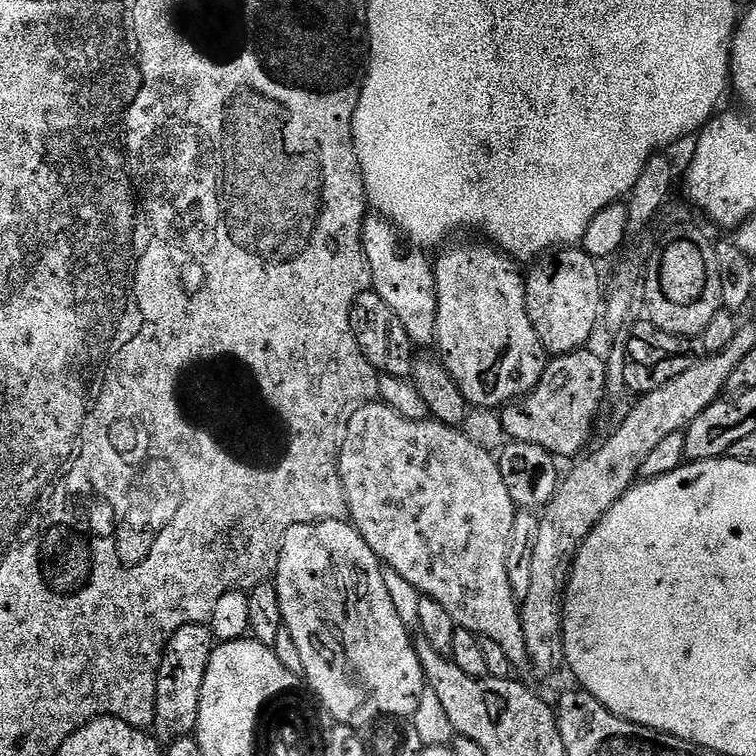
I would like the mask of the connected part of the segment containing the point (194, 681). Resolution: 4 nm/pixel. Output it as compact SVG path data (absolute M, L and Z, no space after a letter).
M187 624L182 630L174 630L164 648L164 657L160 660L160 669L156 671L156 723L154 735L161 745L167 746L184 736L192 736L198 722L198 710L202 698L202 682L206 678L206 666L212 657L214 637L208 624Z

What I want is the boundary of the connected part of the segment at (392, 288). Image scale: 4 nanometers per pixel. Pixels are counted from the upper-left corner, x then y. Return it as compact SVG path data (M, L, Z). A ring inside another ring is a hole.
M379 214L365 215L362 226L362 242L364 243L366 262L370 266L372 275L371 291L377 292L382 298L382 302L386 302L386 306L390 306L390 310L394 310L394 318L398 318L398 322L402 322L402 327L406 329L406 334L410 334L413 345L417 349L428 347L431 349L436 342L436 323L438 322L436 274L433 261L427 260L424 257L427 255L419 247L409 243L396 225Z

